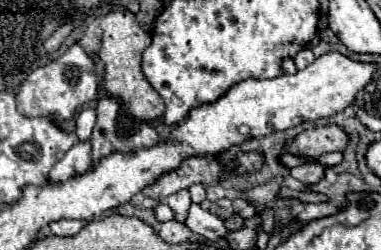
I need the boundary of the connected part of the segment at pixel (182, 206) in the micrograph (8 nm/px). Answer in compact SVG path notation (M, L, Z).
M179 190L175 194L171 194L167 198L167 204L173 208L173 212L177 214L177 222L183 222L185 220L185 214L191 206L191 198L189 198L189 190Z

